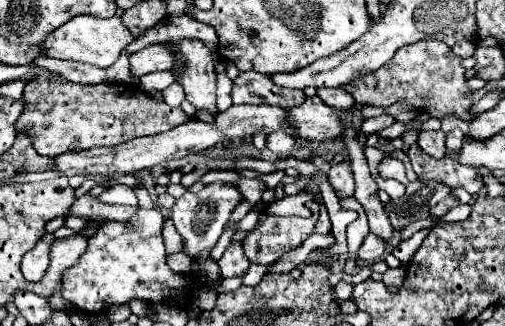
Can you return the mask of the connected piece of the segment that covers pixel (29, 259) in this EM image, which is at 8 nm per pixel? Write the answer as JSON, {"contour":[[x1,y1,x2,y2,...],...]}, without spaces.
{"contour":[[45,234,45,238,23,256,21,272,29,282,39,282,49,268,49,252,55,242,53,234]]}

